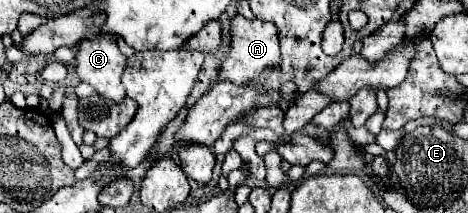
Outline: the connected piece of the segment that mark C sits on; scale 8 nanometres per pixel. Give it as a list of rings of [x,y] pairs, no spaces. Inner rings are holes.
[[[99,34],[77,44],[75,74],[81,82],[91,84],[103,98],[123,102],[125,90],[121,84],[121,74],[125,66],[127,58],[119,52],[111,34]]]

